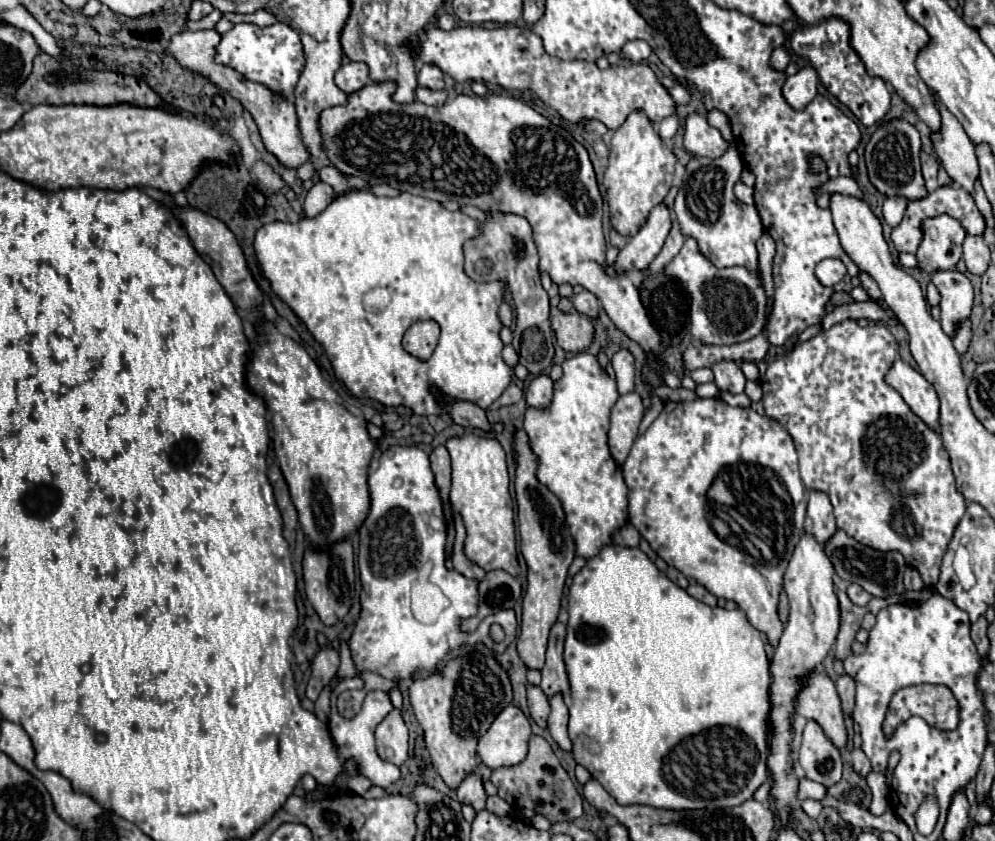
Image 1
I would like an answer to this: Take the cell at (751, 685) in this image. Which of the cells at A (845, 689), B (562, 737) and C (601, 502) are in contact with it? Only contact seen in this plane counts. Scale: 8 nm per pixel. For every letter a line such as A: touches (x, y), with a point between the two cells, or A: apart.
A: apart
B: touches (567, 728)
C: touches (599, 551)

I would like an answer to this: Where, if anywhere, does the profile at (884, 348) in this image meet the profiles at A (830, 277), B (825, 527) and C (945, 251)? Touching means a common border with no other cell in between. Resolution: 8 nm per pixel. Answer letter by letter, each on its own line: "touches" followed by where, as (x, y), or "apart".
A: apart
B: touches (830, 504)
C: apart

